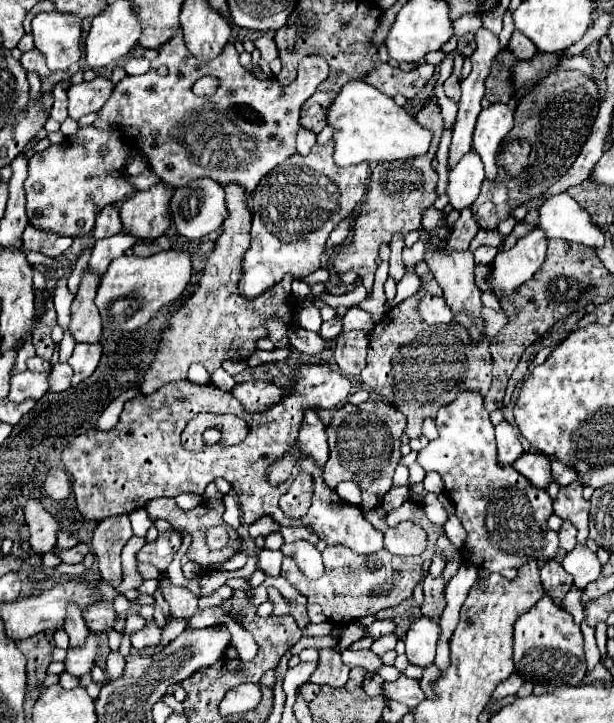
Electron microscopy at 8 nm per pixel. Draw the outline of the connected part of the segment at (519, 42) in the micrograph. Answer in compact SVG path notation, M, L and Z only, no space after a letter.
M519 30L513 32L511 42L509 42L509 50L515 54L517 60L531 60L531 56L535 56L535 52L539 52L535 48L535 44L531 44L531 40L527 40L527 36L523 36Z

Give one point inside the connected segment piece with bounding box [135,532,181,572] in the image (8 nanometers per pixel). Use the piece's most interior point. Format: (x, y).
(160, 552)

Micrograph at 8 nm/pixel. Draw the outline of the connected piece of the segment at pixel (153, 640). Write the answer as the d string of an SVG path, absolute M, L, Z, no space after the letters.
M147 620L145 626L139 632L131 634L131 644L135 650L145 648L145 646L155 646L161 638L161 628L157 626L155 620Z

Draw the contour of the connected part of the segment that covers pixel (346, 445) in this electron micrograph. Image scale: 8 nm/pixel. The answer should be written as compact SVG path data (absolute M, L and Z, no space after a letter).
M367 400L359 406L343 404L335 408L329 436L329 460L323 466L323 480L329 488L335 488L343 480L355 482L363 492L363 512L375 510L383 496L391 490L395 466L401 460L401 434L405 430L405 416L391 404L381 400Z

